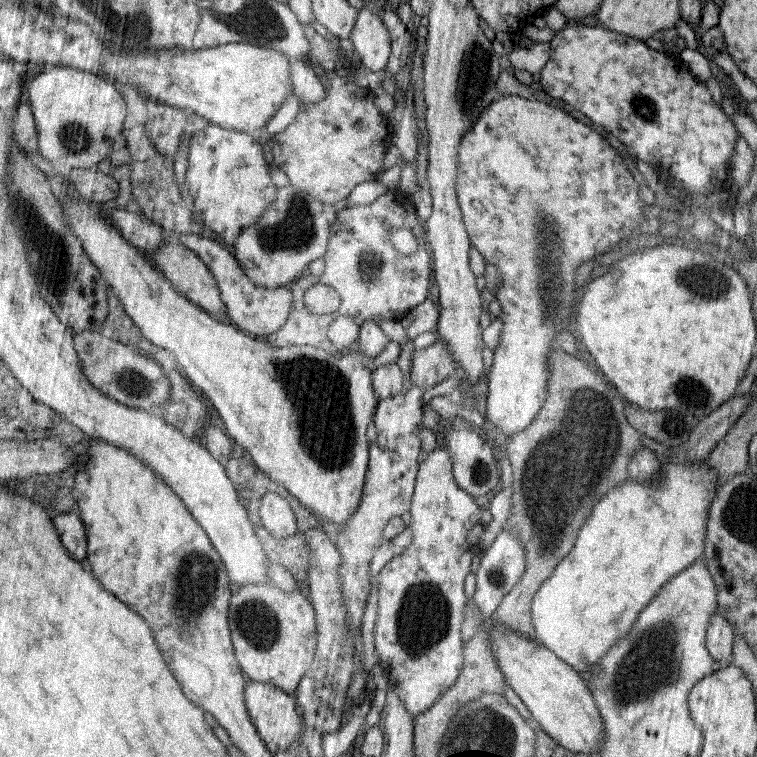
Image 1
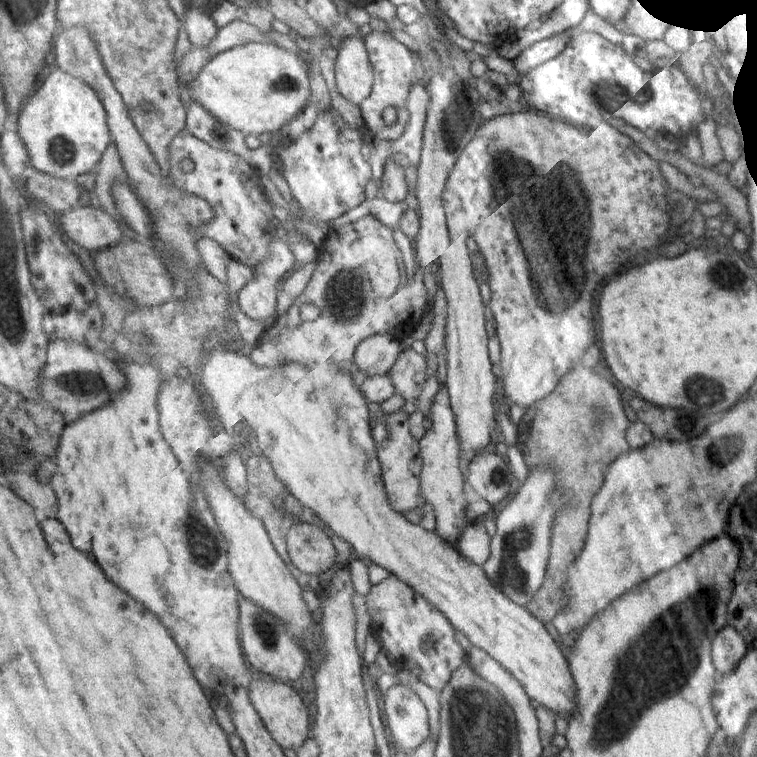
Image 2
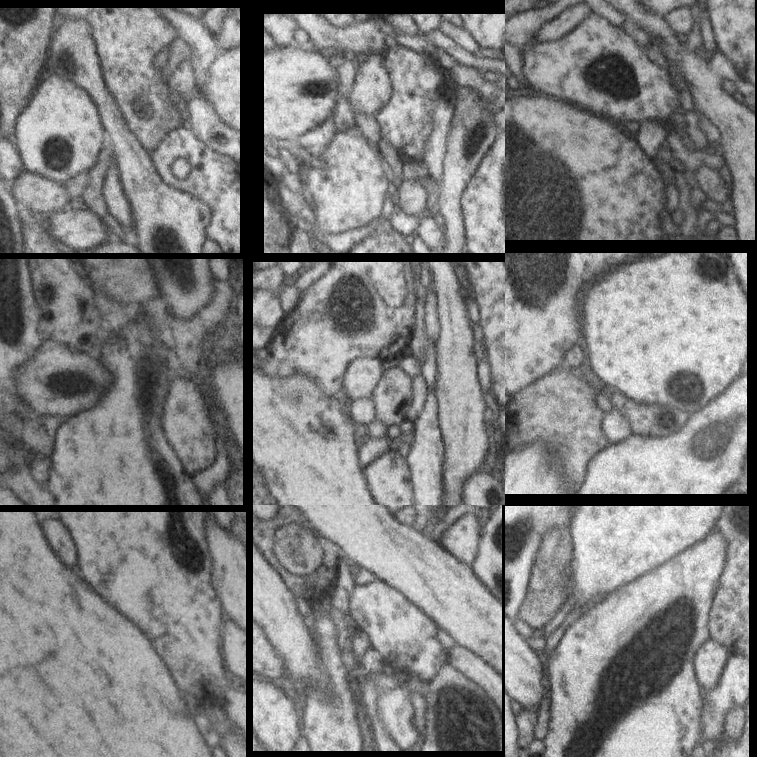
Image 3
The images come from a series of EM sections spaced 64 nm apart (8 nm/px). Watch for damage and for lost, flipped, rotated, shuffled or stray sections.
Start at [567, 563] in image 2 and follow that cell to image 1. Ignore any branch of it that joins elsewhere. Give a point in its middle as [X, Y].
[581, 447]

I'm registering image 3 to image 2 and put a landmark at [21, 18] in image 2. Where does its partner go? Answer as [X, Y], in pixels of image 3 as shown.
[17, 19]

